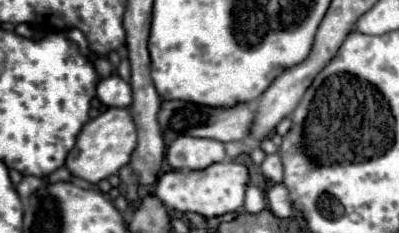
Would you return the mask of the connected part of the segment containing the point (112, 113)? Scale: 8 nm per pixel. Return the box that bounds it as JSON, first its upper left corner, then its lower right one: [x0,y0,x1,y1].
[66,109,136,183]

